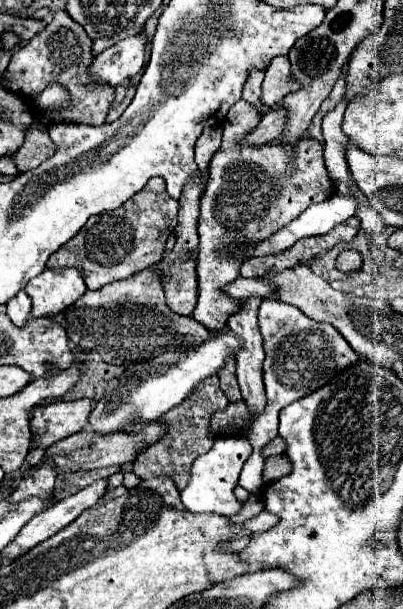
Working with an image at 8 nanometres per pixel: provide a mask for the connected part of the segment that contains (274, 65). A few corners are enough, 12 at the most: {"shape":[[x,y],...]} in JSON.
{"shape":[[275,57],[265,71],[261,101],[277,105],[301,89],[291,79],[287,57]]}

